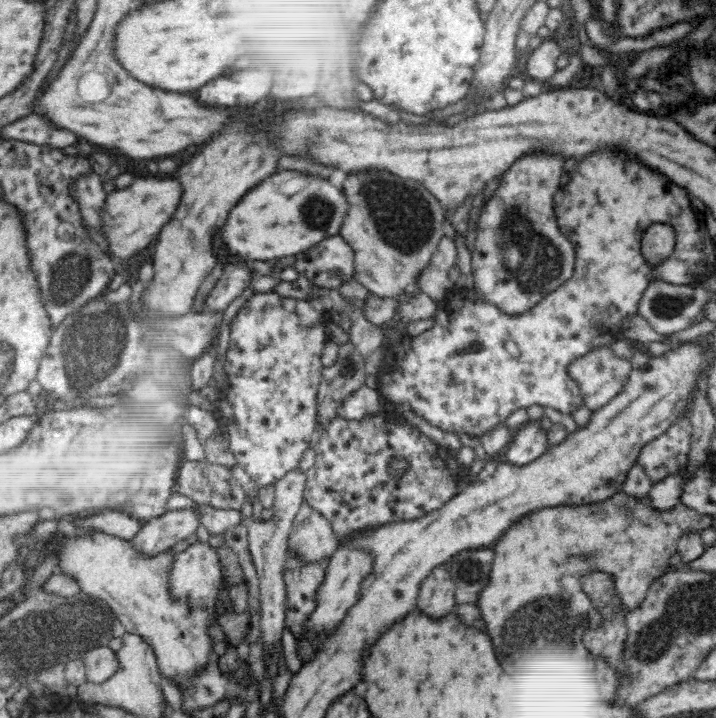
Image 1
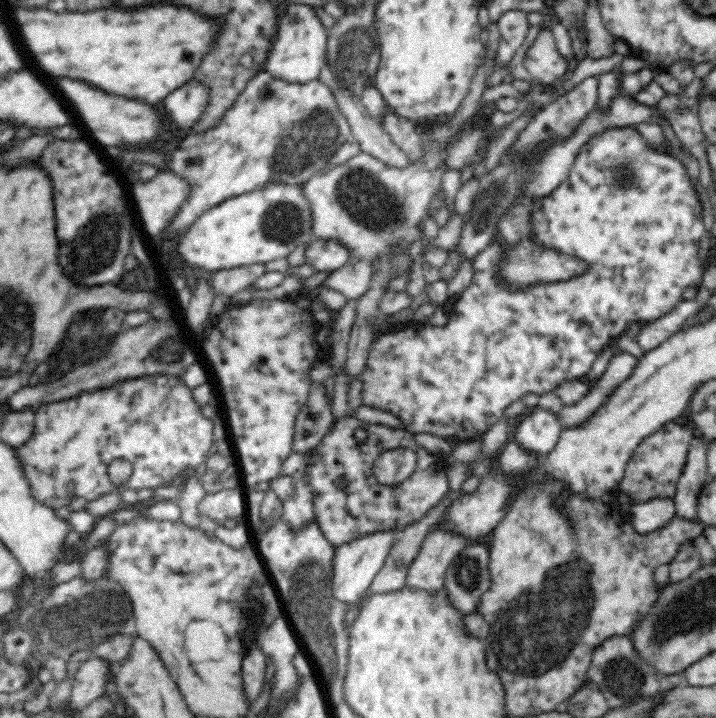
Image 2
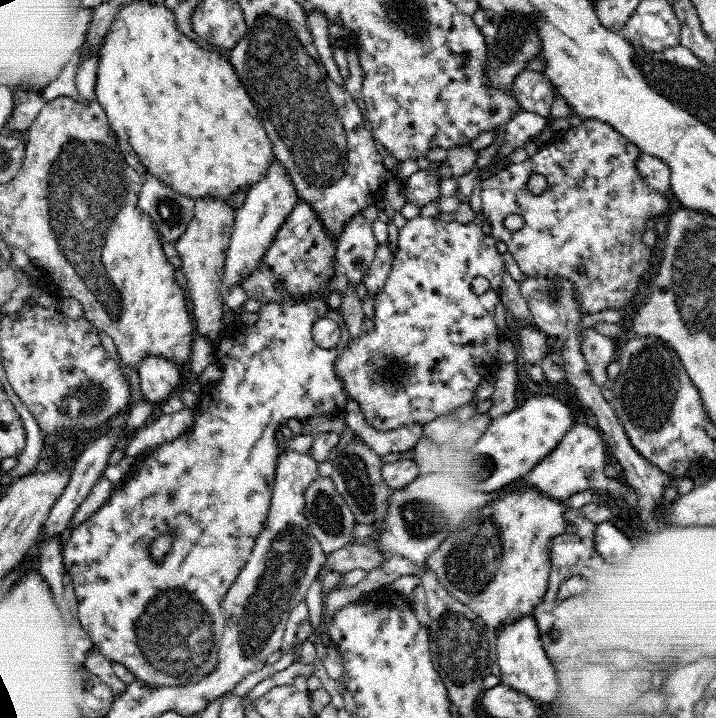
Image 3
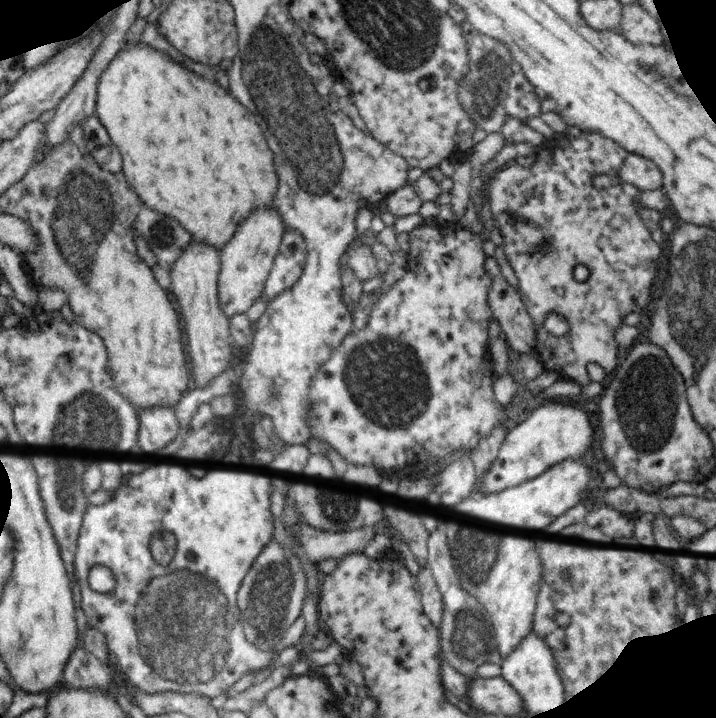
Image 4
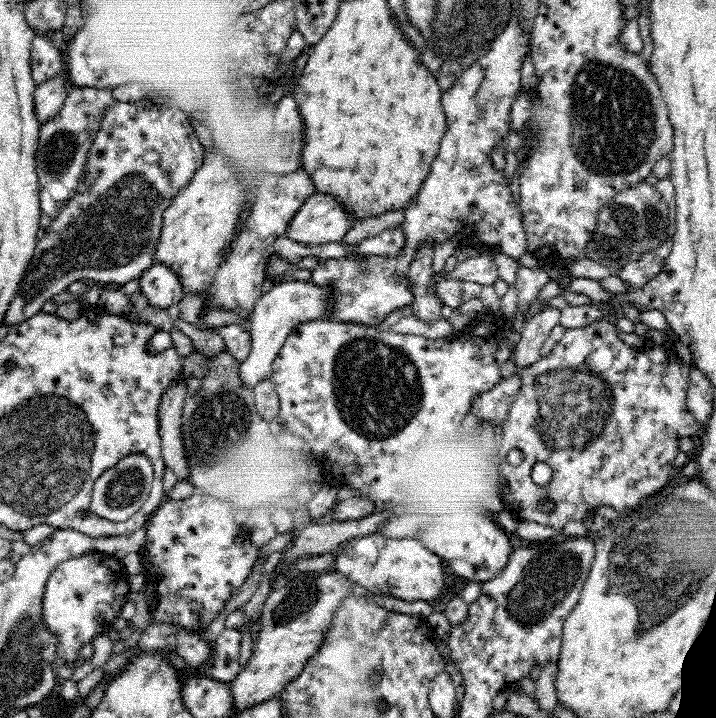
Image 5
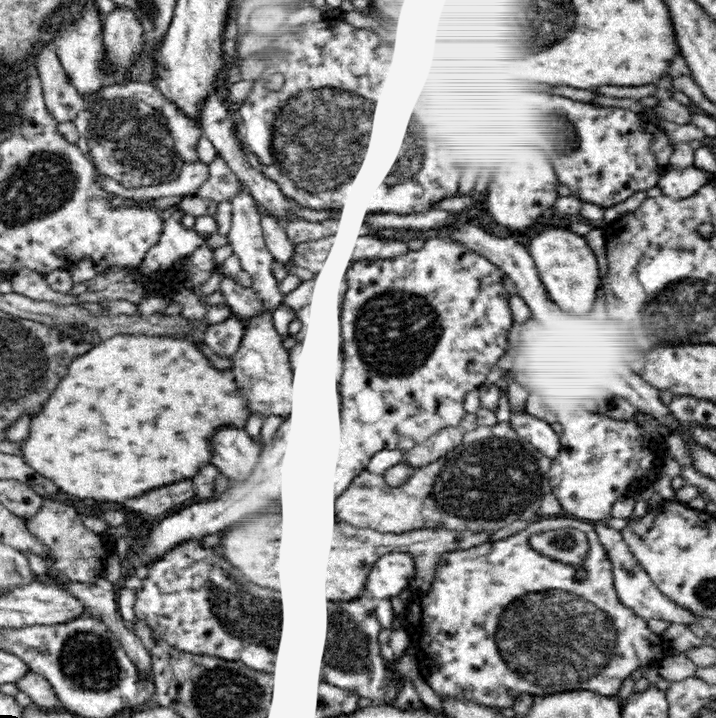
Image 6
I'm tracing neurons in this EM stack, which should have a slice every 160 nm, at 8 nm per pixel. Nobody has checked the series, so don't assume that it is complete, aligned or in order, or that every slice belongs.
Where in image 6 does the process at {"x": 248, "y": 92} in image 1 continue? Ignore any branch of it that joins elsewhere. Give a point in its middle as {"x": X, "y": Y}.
{"x": 676, "y": 184}

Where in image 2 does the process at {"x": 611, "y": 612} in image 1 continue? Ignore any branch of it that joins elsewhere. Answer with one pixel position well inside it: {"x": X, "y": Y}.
{"x": 615, "y": 669}

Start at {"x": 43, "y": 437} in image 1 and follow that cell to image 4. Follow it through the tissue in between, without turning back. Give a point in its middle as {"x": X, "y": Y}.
{"x": 550, "y": 215}

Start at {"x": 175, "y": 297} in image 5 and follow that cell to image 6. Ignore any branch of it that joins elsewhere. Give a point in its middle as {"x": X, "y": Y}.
{"x": 390, "y": 575}

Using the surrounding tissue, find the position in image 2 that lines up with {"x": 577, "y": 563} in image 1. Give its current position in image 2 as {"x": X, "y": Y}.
{"x": 571, "y": 566}

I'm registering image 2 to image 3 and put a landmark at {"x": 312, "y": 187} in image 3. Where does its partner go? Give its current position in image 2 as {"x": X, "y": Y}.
{"x": 330, "y": 542}

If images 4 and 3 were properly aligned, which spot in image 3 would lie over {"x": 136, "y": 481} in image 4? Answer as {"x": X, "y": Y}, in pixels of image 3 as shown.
{"x": 131, "y": 495}

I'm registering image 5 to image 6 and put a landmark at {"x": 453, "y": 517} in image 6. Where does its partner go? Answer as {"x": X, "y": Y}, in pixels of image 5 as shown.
{"x": 187, "y": 387}

